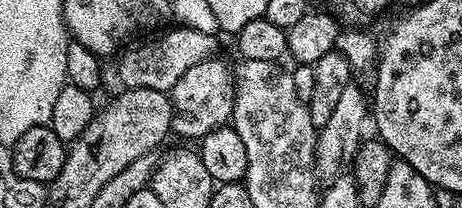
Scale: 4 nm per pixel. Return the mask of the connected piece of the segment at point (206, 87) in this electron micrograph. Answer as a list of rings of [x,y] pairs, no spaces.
[[[203,59],[188,69],[172,86],[172,132],[178,137],[198,141],[216,127],[225,126],[232,118],[235,92],[235,74],[219,59]]]

